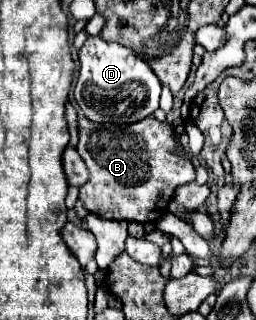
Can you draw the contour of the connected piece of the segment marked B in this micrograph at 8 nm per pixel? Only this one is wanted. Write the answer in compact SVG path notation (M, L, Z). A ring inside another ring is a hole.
M82 117L78 119L78 133L80 133L80 141L76 151L80 153L82 161L90 171L88 181L80 187L80 199L86 205L86 209L94 215L100 215L106 219L120 219L120 221L138 221L138 223L158 221L166 213L166 207L176 187L190 183L196 177L192 163L172 153L172 149L180 145L172 137L172 127L154 117L146 117L134 125L94 123Z

